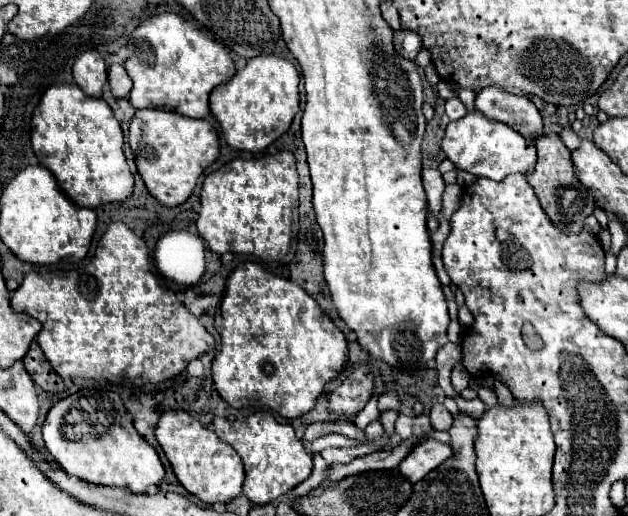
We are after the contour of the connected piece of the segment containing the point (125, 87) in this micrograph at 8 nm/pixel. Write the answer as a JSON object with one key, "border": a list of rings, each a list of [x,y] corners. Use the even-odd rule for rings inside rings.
{"border":[[[111,65],[109,67],[109,85],[111,85],[111,93],[115,97],[127,97],[131,91],[131,77],[127,75],[123,65]]]}

